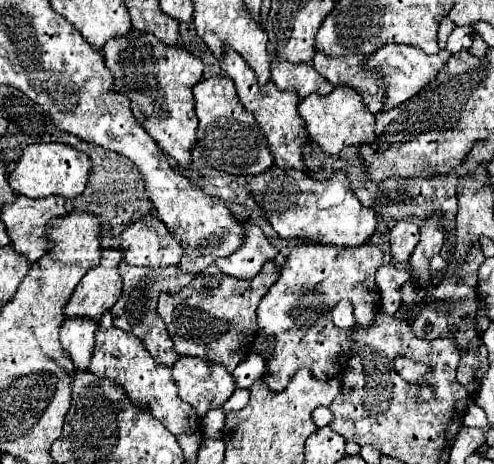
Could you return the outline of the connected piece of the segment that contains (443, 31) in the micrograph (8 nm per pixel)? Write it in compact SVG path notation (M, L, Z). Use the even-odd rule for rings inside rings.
M445 16L439 24L439 48L445 48L445 42L447 42L447 36L451 34L451 30L455 28L455 24L451 22L449 16Z

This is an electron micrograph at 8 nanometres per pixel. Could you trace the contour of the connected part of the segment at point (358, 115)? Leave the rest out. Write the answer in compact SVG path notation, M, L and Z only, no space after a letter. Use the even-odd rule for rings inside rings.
M335 86L333 92L327 96L309 94L307 98L301 100L299 114L305 120L309 136L331 156L339 154L345 146L371 144L375 140L373 134L375 116L367 110L363 96L357 90L351 90L349 86Z

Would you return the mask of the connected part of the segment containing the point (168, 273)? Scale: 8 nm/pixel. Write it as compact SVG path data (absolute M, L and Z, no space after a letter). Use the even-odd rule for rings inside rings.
M127 262L119 264L119 274L123 278L123 292L121 298L117 300L117 304L111 308L113 314L113 324L125 332L135 334L137 338L141 338L147 346L147 350L151 352L151 356L165 366L173 366L177 360L177 354L173 350L173 340L167 334L165 322L159 318L157 314L157 298L161 292L179 292L181 288L185 288L195 274L183 274L179 270L179 266L165 266L165 268L151 268L151 266L129 266Z

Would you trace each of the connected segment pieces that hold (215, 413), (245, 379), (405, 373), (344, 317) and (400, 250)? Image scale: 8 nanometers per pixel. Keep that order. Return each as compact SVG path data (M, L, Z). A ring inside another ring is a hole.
M223 406L215 408L215 410L209 410L205 414L205 434L209 434L211 438L221 438L221 426L223 426L223 420L225 420L225 410Z
M249 354L243 362L237 364L233 376L239 388L251 388L253 382L263 376L263 370L265 370L265 360L259 354Z
M405 356L395 358L395 370L401 374L401 378L405 378L411 384L417 384L427 374L431 374L431 366L425 366L425 362L415 362L415 360L405 358Z
M341 300L341 302L335 306L333 322L335 322L335 326L339 326L339 328L351 328L351 326L355 326L353 306L351 306L349 300Z
M399 220L389 234L391 242L391 256L403 264L411 260L411 254L419 242L419 226L411 220Z

